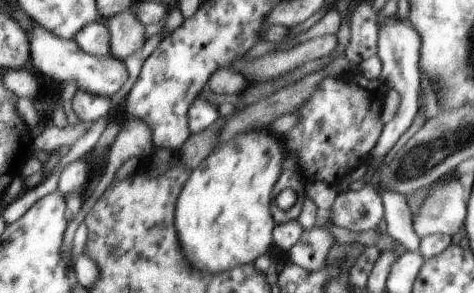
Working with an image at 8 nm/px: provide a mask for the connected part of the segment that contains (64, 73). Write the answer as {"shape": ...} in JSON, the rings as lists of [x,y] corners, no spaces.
{"shape":[[[37,24],[33,30],[25,30],[31,40],[31,68],[35,66],[37,74],[43,72],[43,76],[53,78],[57,82],[76,82],[76,86],[85,92],[113,98],[129,80],[129,70],[120,58],[113,56],[96,57],[87,54],[79,48],[75,41],[65,40],[55,36],[49,30]]]}

